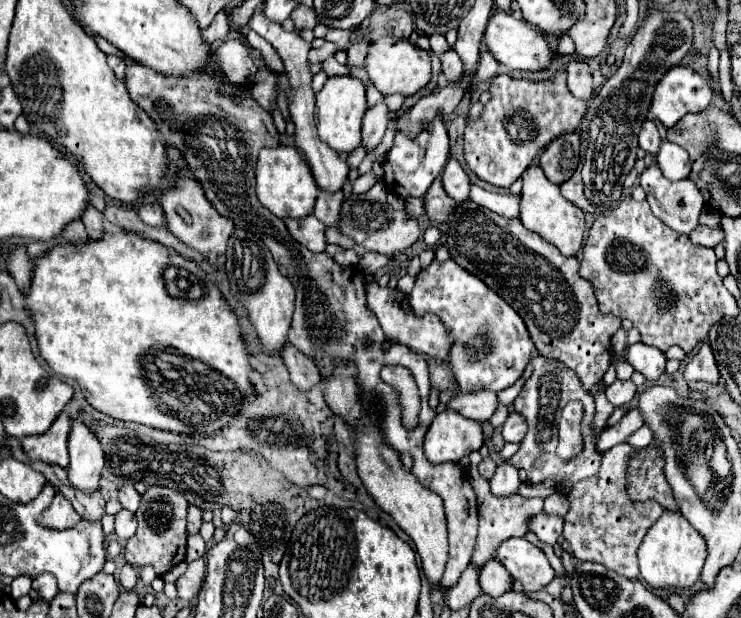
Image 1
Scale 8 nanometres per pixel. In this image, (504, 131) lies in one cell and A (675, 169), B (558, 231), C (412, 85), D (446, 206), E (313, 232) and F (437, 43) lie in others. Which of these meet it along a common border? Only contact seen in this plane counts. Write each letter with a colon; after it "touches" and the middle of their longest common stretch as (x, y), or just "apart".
A: apart
B: touches (527, 167)
C: apart
D: apart
E: apart
F: apart

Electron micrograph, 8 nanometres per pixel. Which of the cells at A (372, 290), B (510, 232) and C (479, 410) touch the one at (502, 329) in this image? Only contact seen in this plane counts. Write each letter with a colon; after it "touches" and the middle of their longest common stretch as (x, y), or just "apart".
A: touches (439, 319)
B: touches (501, 297)
C: touches (477, 391)

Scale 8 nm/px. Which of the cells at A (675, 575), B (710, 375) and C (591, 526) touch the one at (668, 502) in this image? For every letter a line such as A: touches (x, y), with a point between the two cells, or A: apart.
A: touches (672, 511)
B: apart
C: touches (627, 490)

